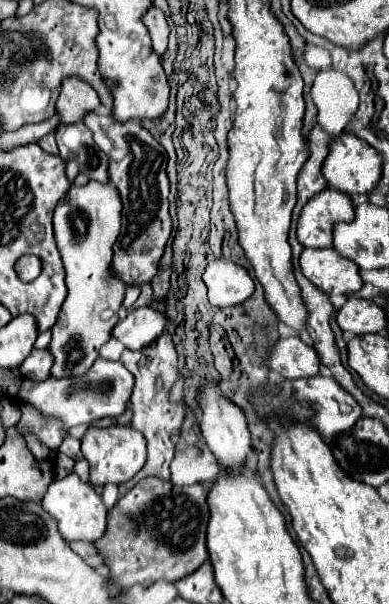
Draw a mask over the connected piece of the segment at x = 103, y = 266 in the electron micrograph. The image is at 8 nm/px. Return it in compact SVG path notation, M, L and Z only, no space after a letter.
M90 181L86 187L78 189L72 187L70 193L66 193L66 197L58 203L54 211L54 237L66 269L66 287L68 287L62 311L58 315L56 325L52 327L52 341L48 347L54 355L54 365L52 365L54 377L80 377L82 373L86 373L86 369L90 369L90 365L96 361L100 347L108 341L114 325L118 323L118 311L124 299L124 283L110 271L110 267L112 267L112 245L116 243L120 233L120 211L122 203L118 191L98 181Z

